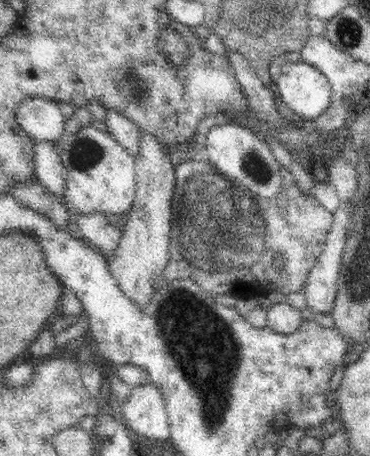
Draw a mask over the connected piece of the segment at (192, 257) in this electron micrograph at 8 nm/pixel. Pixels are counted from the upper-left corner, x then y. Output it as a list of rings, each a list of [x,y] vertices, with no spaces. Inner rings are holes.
[[[181,162],[174,174],[170,258],[162,278],[169,283],[175,280],[192,280],[211,297],[262,298],[271,292],[287,297],[289,294],[301,293],[311,270],[323,254],[327,236],[333,226],[333,213],[326,210],[317,197],[303,193],[291,174],[282,168],[279,195],[281,198],[271,203],[257,199],[239,183],[223,176],[211,162]],[[278,253],[286,257],[286,265],[280,274],[271,268],[271,262]]]

